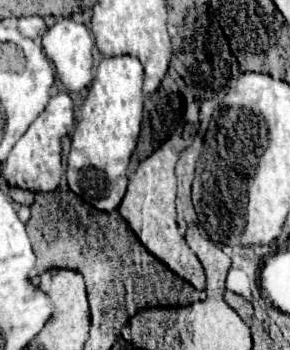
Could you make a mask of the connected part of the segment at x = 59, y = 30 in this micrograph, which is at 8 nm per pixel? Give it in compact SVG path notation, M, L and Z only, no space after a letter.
M59 19L53 27L49 27L43 35L43 51L53 61L57 75L67 91L83 91L93 79L93 39L83 23L73 19Z

